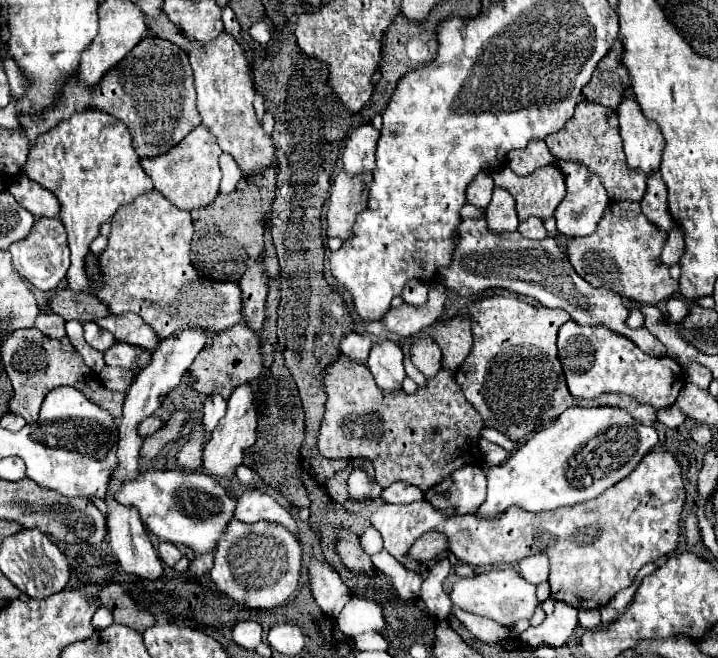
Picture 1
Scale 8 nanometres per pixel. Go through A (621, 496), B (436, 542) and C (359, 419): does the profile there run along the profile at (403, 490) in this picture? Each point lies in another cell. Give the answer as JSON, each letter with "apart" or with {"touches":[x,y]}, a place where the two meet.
{"A":{"touches":[404,503]},"B":"apart","C":{"touches":[407,483]}}

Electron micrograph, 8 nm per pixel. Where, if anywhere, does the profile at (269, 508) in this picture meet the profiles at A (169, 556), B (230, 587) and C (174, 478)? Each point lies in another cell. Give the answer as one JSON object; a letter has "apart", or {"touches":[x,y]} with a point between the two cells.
{"A":"apart","B":{"touches":[269,521]},"C":{"touches":[235,506]}}

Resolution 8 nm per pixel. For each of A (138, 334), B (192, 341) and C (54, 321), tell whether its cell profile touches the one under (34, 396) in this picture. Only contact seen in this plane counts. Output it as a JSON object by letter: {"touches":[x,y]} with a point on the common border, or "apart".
{"A":"apart","B":{"touches":[122,406]},"C":{"touches":[46,335]}}

